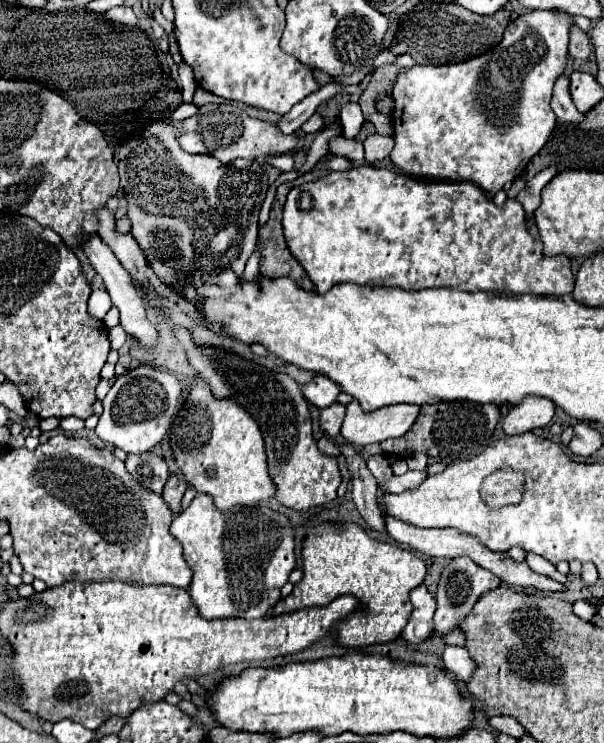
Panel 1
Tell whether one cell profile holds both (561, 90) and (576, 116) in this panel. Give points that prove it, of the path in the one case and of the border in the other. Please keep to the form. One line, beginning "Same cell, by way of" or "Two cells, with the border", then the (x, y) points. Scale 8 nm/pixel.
Same cell, by way of (568, 104)

